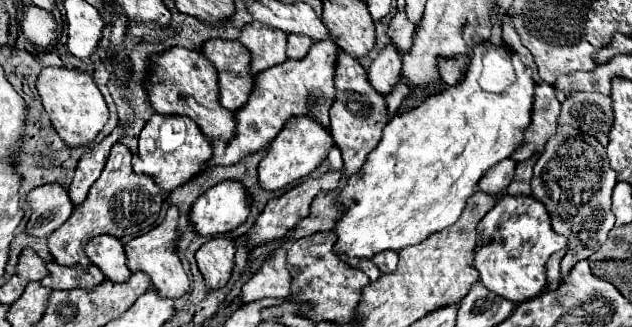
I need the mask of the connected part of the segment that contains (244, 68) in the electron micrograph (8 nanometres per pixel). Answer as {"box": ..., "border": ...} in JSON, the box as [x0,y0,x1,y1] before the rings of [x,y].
{"box":[201,39,253,111],"border":[[[209,39],[201,45],[201,53],[213,63],[219,73],[221,105],[229,111],[241,109],[253,89],[253,75],[249,71],[249,51],[239,41]]]}

